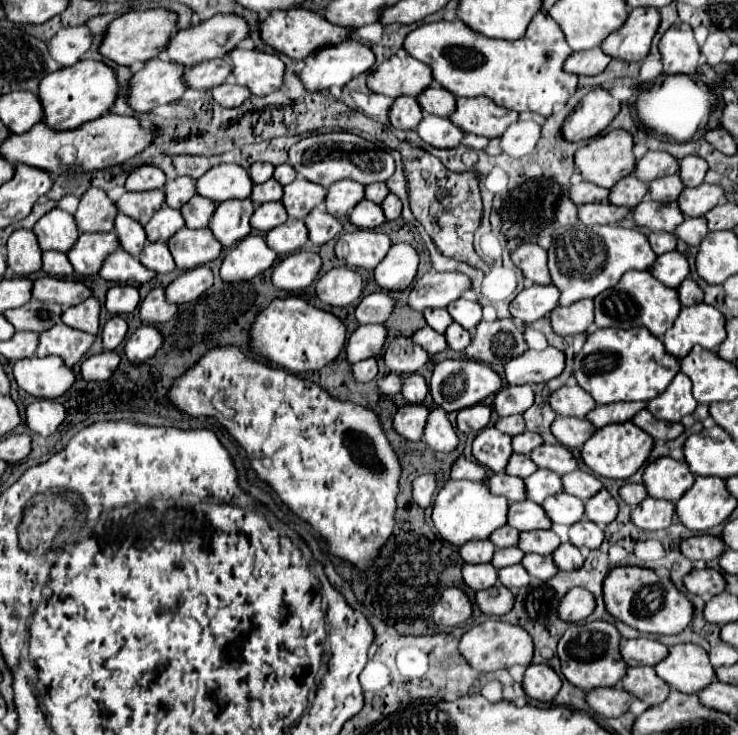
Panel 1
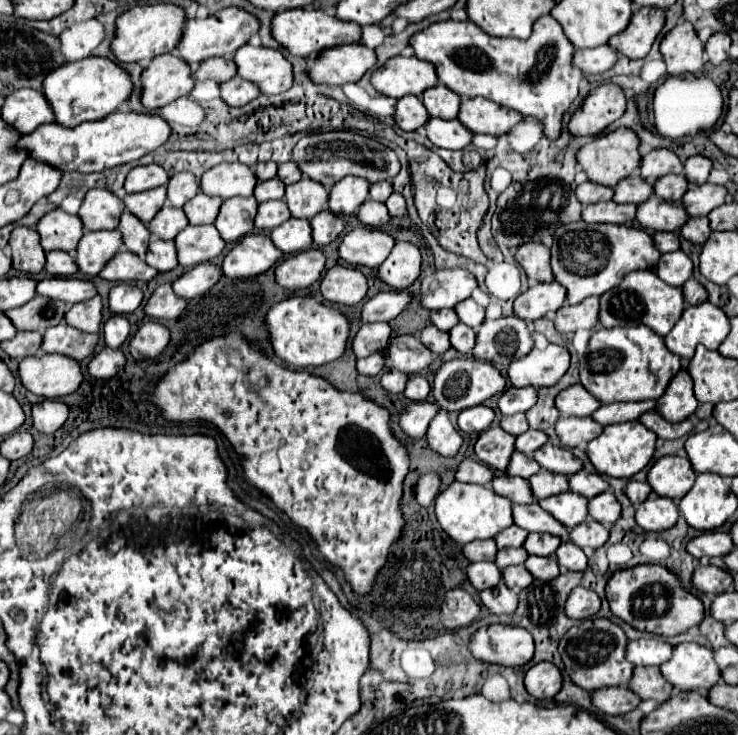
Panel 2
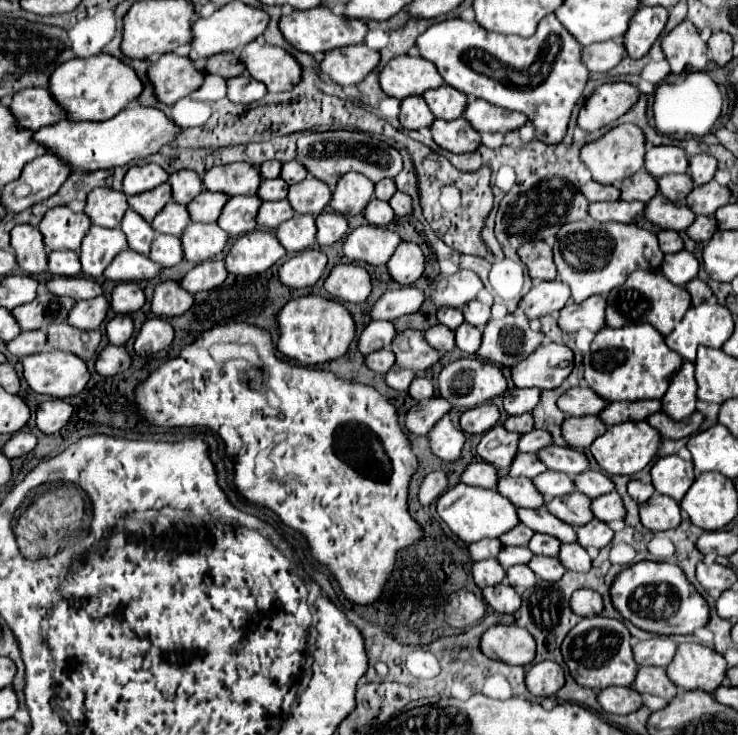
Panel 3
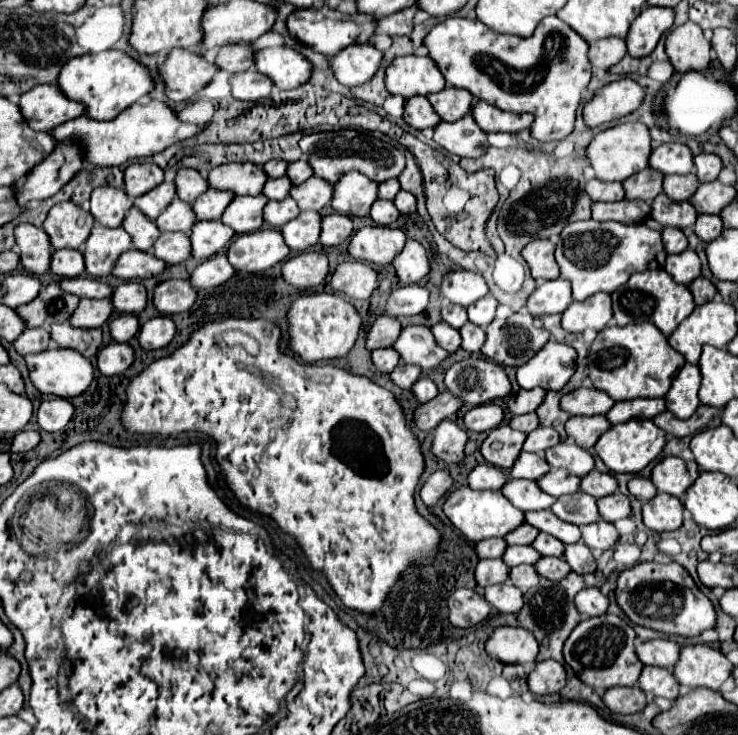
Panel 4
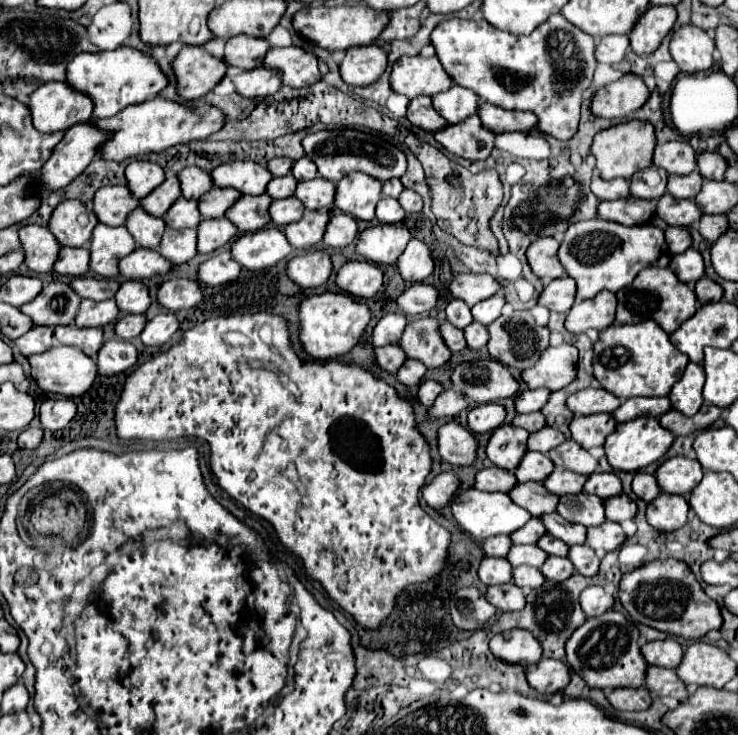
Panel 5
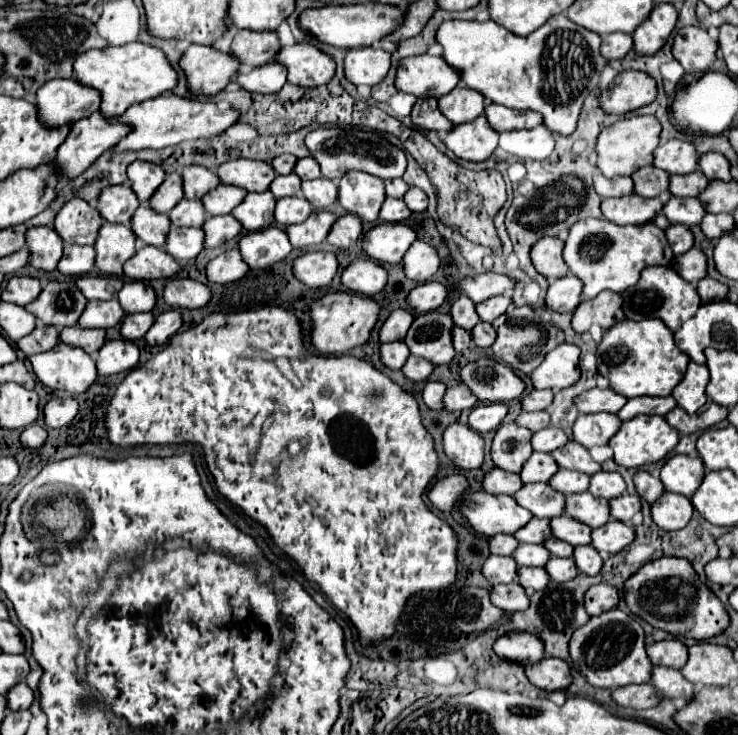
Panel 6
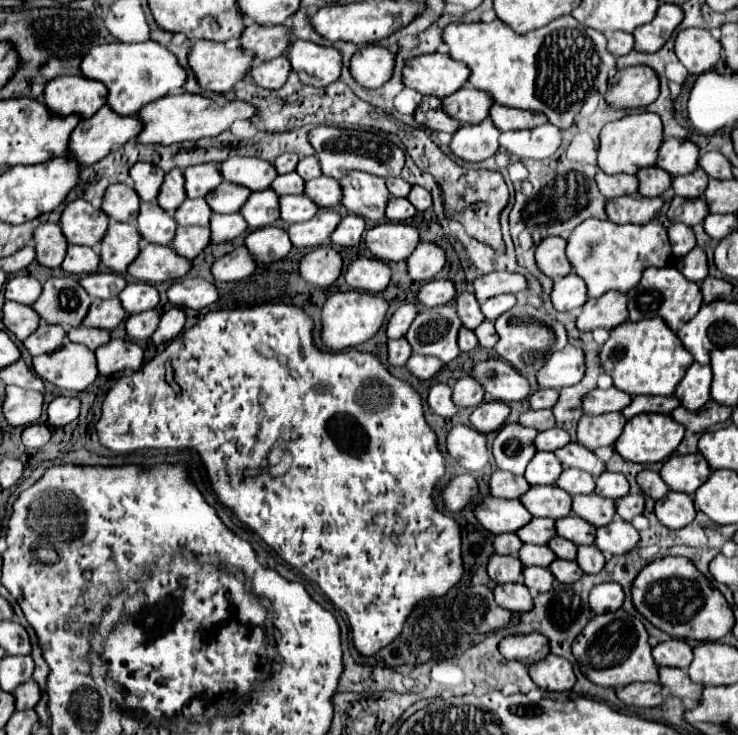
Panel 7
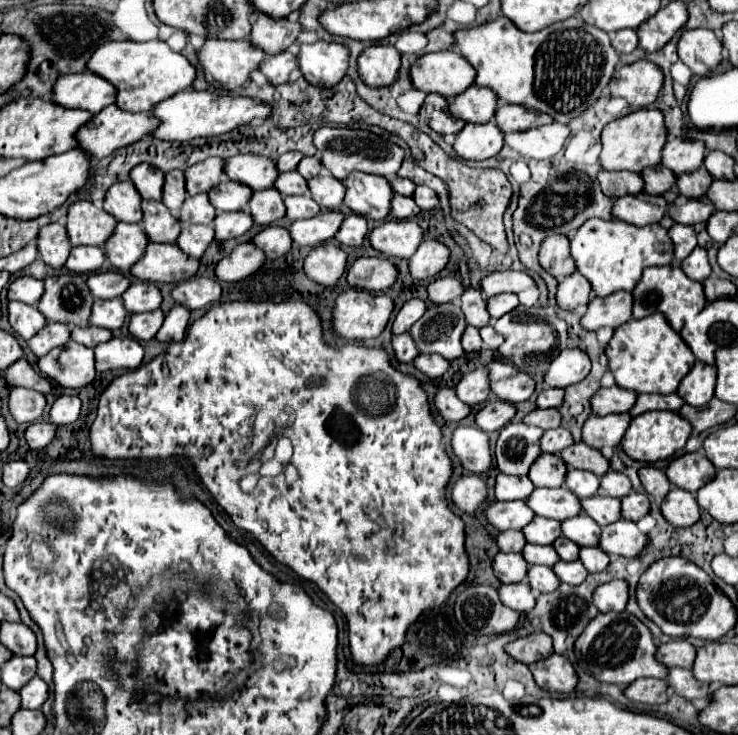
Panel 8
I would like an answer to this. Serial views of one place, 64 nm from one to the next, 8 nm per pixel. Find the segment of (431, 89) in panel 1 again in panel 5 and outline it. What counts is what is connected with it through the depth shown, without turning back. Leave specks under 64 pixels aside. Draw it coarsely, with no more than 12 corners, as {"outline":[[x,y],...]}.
{"outline":[[462,86],[432,96],[448,124],[478,112],[478,96]]}

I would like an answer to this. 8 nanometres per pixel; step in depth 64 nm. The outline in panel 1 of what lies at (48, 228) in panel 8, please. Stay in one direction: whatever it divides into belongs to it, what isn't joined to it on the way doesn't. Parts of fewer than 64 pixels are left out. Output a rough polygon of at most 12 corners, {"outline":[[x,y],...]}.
{"outline":[[30,230],[8,238],[8,268],[18,276],[38,272],[42,250]]}

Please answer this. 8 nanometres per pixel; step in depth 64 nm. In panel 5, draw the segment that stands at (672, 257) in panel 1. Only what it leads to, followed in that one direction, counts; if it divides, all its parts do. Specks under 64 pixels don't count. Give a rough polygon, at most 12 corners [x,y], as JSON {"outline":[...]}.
{"outline":[[698,250],[670,256],[668,268],[684,284],[704,276]]}

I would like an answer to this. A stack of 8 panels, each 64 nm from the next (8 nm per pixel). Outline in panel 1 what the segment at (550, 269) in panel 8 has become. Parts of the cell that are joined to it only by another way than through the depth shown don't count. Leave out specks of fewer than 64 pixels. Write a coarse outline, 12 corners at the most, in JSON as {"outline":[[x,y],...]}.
{"outline":[[520,244],[510,258],[525,287],[550,284],[546,250]]}

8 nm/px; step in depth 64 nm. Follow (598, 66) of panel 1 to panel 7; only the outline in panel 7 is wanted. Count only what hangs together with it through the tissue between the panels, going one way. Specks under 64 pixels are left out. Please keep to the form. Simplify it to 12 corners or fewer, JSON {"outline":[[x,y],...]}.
{"outline":[[614,32],[608,38],[612,56],[626,56],[634,48],[634,36]]}

